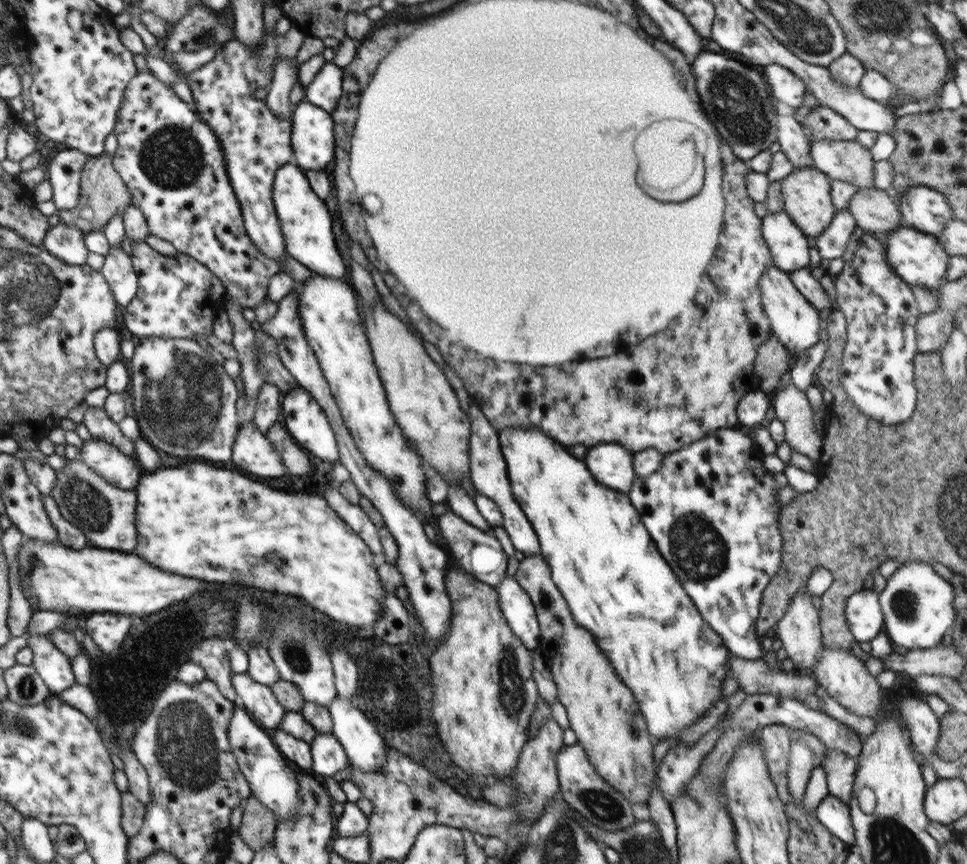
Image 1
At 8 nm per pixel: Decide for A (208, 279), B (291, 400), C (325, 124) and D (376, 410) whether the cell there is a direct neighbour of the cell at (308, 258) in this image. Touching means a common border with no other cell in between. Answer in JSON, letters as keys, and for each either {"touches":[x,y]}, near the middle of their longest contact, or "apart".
{"A":"apart","B":"apart","C":{"touches":[298,165]},"D":{"touches":[329,276]}}

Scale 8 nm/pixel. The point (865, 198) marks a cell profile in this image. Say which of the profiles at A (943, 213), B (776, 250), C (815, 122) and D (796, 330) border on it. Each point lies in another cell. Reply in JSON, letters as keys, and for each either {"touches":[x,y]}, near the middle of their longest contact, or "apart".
{"A":{"touches":[899,209]},"B":"apart","C":"apart","D":"apart"}

